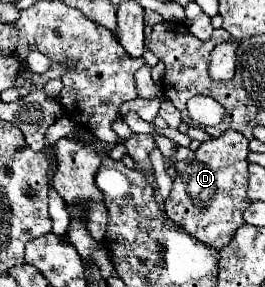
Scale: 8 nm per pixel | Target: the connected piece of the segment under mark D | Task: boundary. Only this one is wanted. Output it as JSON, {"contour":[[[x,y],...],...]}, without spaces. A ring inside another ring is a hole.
{"contour":[[[225,131],[221,137],[211,139],[201,143],[201,147],[197,149],[193,159],[185,159],[177,163],[177,177],[173,181],[173,189],[165,201],[165,213],[167,217],[177,223],[179,227],[183,227],[189,235],[197,237],[201,243],[211,245],[215,249],[223,249],[225,245],[229,245],[229,241],[233,239],[235,231],[245,223],[243,221],[243,211],[249,207],[249,199],[247,199],[247,159],[245,155],[249,153],[247,147],[247,139],[243,135],[239,135],[237,131]]]}

